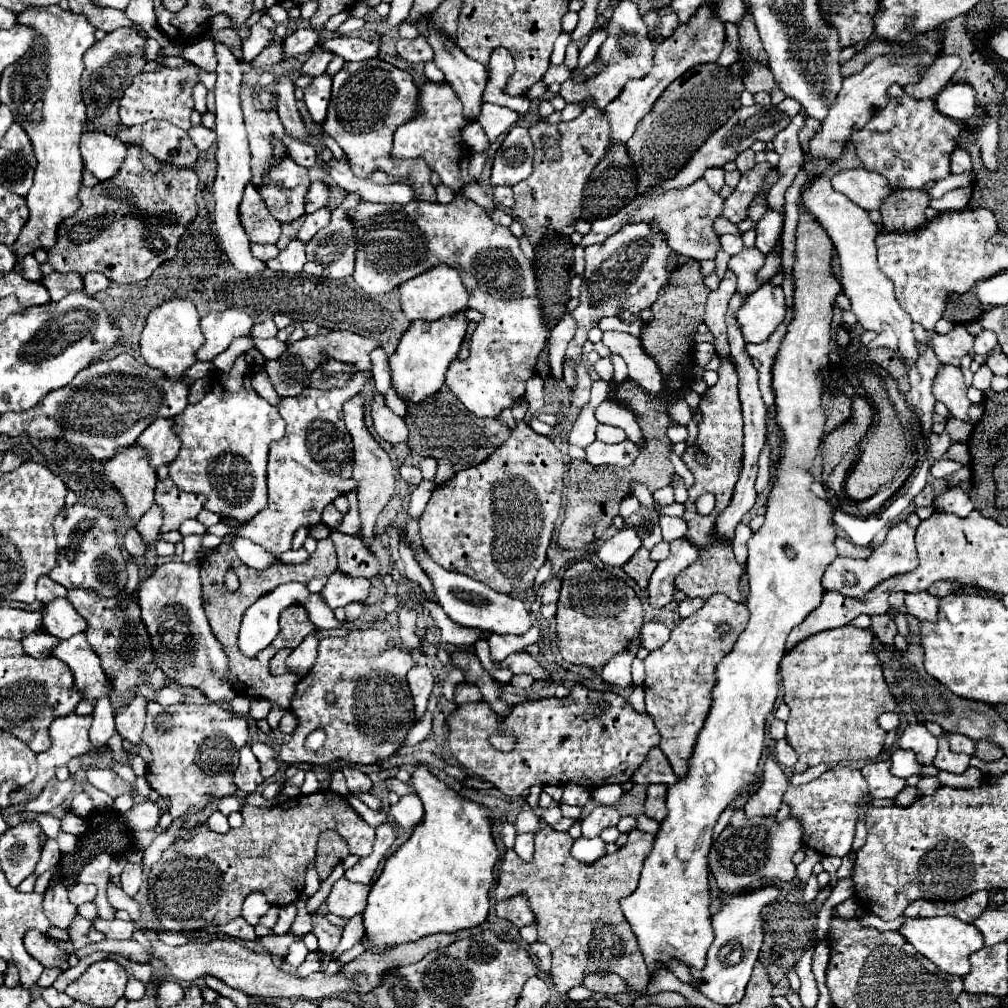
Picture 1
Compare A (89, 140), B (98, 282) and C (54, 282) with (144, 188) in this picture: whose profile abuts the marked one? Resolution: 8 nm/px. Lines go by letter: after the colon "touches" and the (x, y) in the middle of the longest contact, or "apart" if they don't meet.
A: touches (119, 168)
B: touches (101, 273)
C: touches (69, 272)

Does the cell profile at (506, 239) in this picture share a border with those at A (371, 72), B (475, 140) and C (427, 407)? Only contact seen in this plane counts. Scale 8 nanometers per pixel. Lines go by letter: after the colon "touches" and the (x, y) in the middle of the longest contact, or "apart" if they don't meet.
A: touches (425, 200)
B: apart
C: touches (465, 406)

